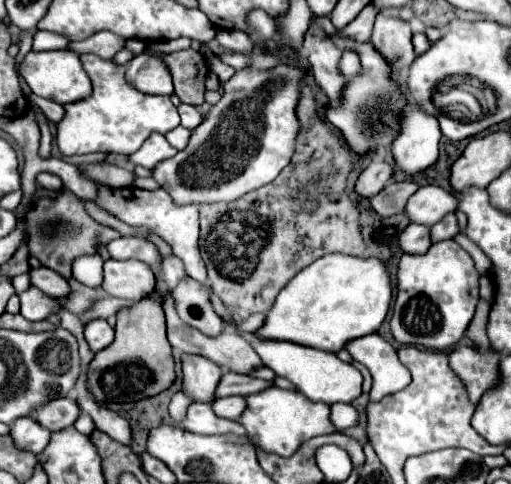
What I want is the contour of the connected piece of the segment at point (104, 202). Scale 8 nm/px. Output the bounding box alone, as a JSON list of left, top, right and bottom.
[92,180,208,284]

